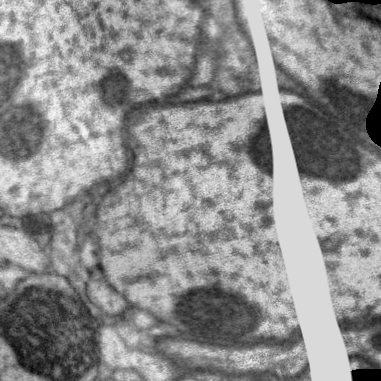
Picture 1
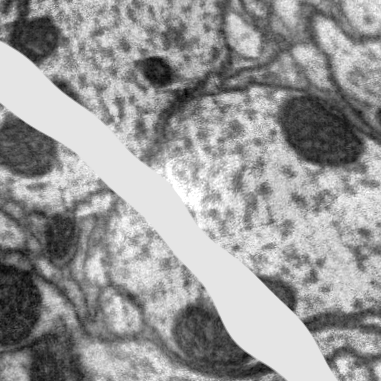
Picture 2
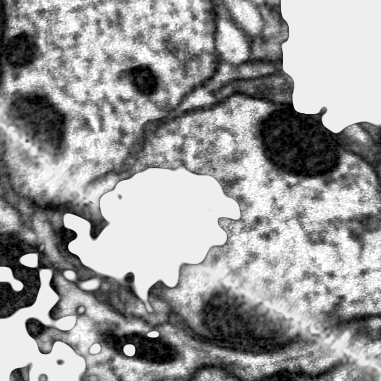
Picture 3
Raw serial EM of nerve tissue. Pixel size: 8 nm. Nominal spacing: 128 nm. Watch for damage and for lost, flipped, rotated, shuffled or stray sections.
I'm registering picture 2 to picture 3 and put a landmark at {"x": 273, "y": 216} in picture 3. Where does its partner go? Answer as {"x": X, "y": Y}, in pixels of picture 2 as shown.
{"x": 292, "y": 206}

